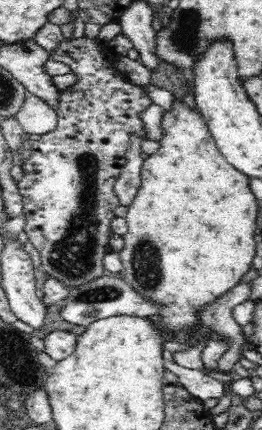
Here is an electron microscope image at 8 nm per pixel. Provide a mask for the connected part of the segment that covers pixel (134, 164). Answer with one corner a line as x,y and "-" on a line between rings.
130,134
130,148
126,152
126,164
114,184
114,191
122,206
130,205
140,188
140,169
143,165
142,157
140,157
142,139
137,134

